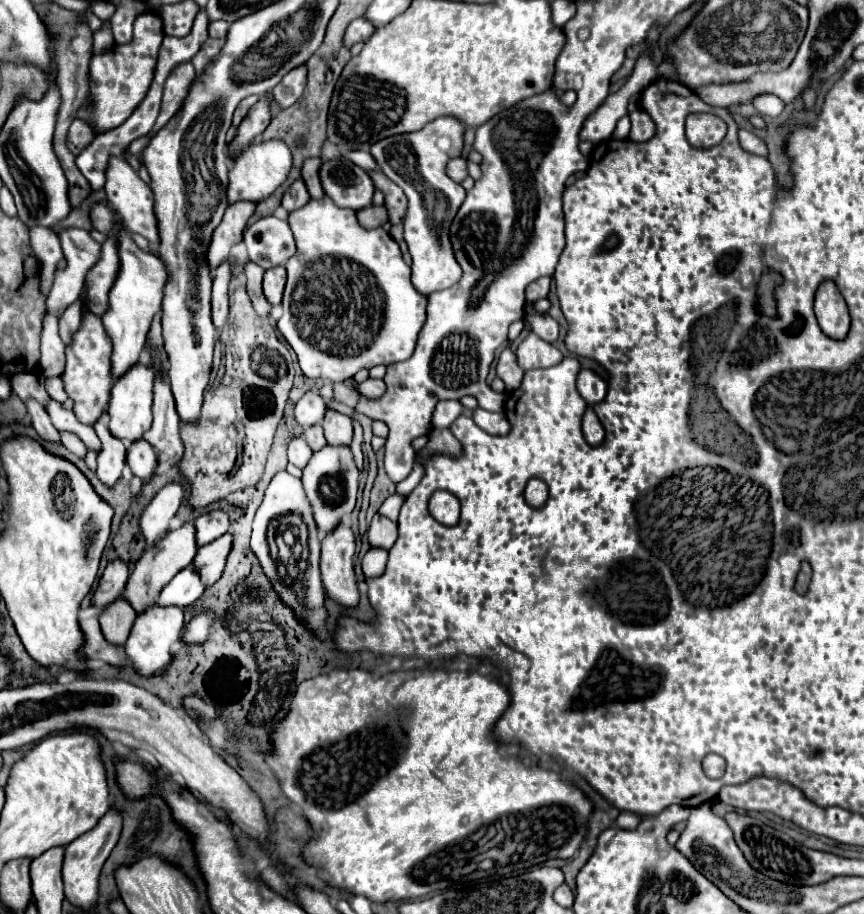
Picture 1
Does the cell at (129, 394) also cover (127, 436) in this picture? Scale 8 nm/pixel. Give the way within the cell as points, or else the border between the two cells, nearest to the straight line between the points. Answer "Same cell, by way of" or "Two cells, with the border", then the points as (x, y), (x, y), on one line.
Same cell, by way of (126, 415)

